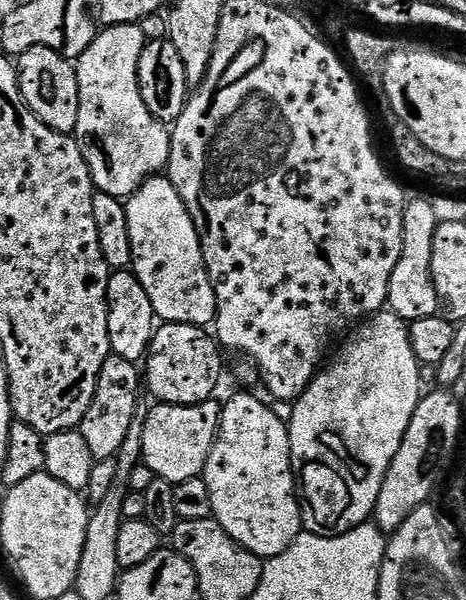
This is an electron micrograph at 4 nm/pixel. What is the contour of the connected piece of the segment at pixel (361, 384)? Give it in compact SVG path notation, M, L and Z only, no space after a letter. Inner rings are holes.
M383 310L369 317L354 334L342 353L319 371L302 397L293 401L294 413L288 416L290 461L300 489L302 527L317 536L339 536L373 517L388 466L396 458L408 422L412 422L412 414L424 395L422 370L412 350L407 321Z

